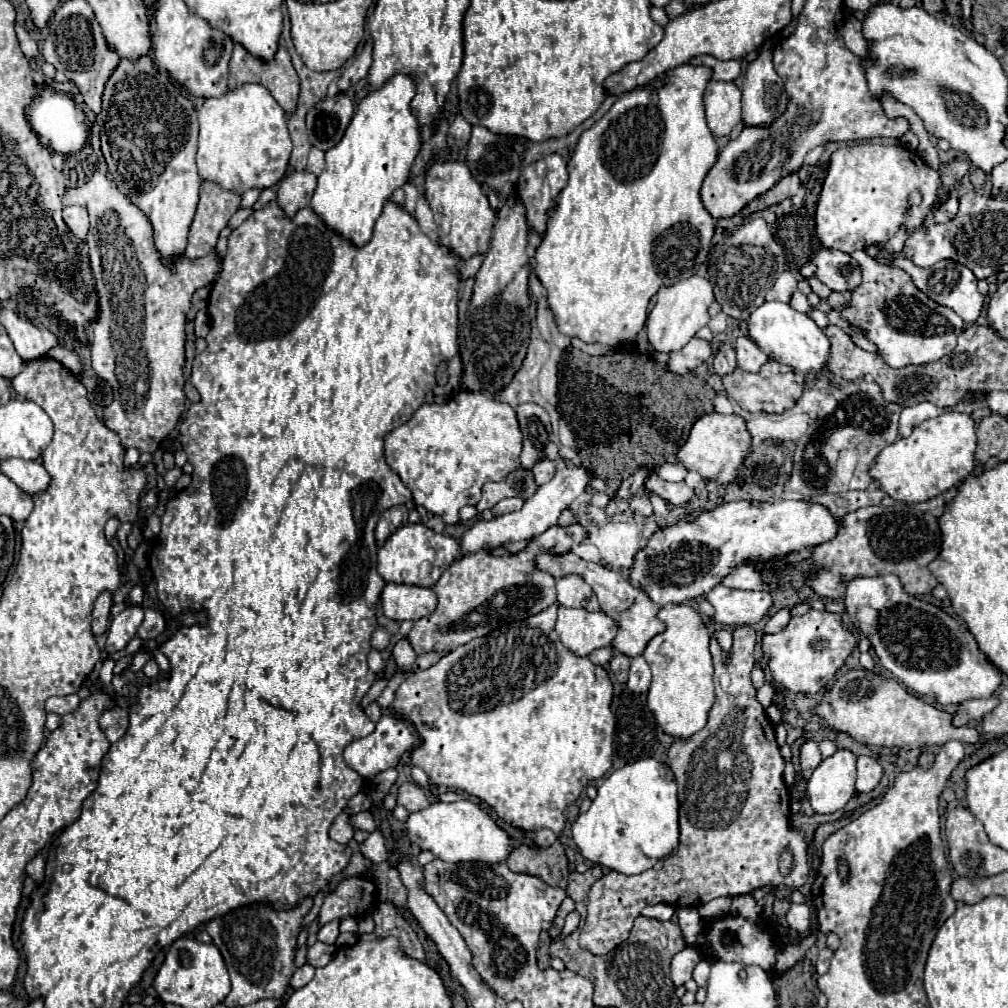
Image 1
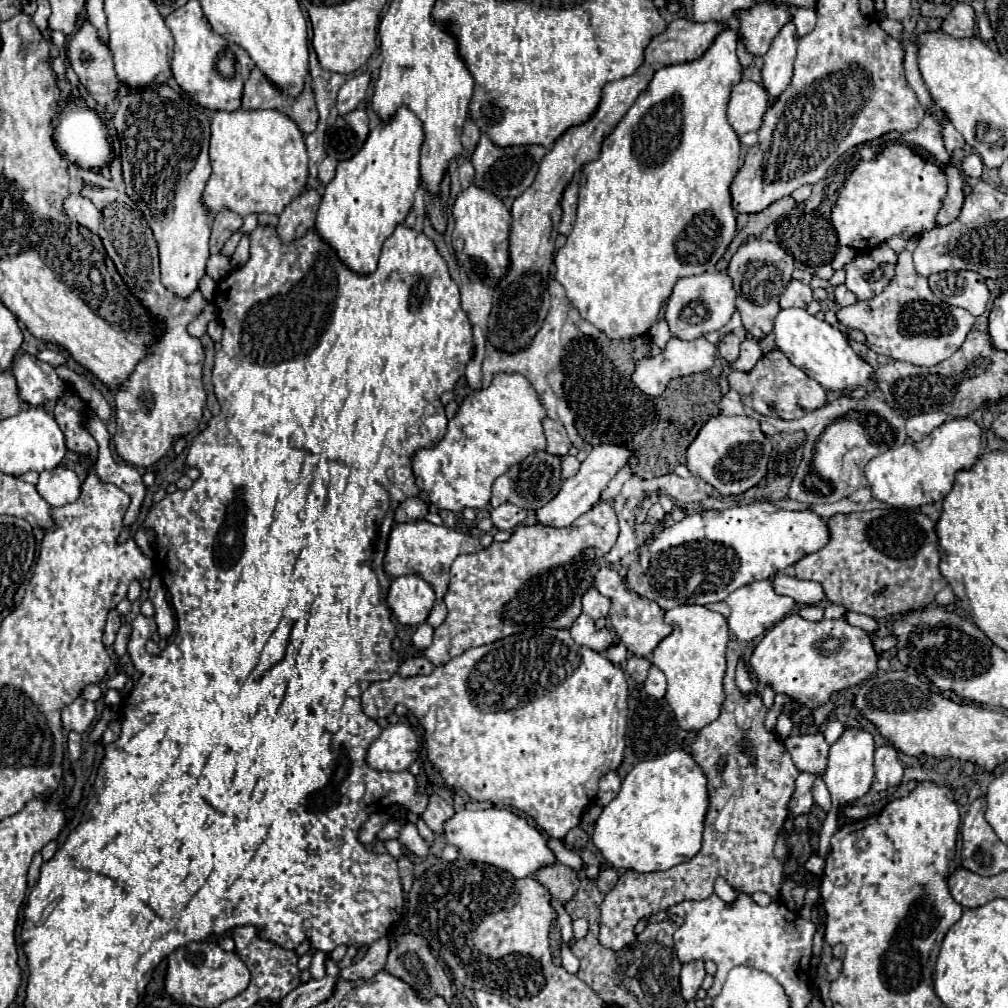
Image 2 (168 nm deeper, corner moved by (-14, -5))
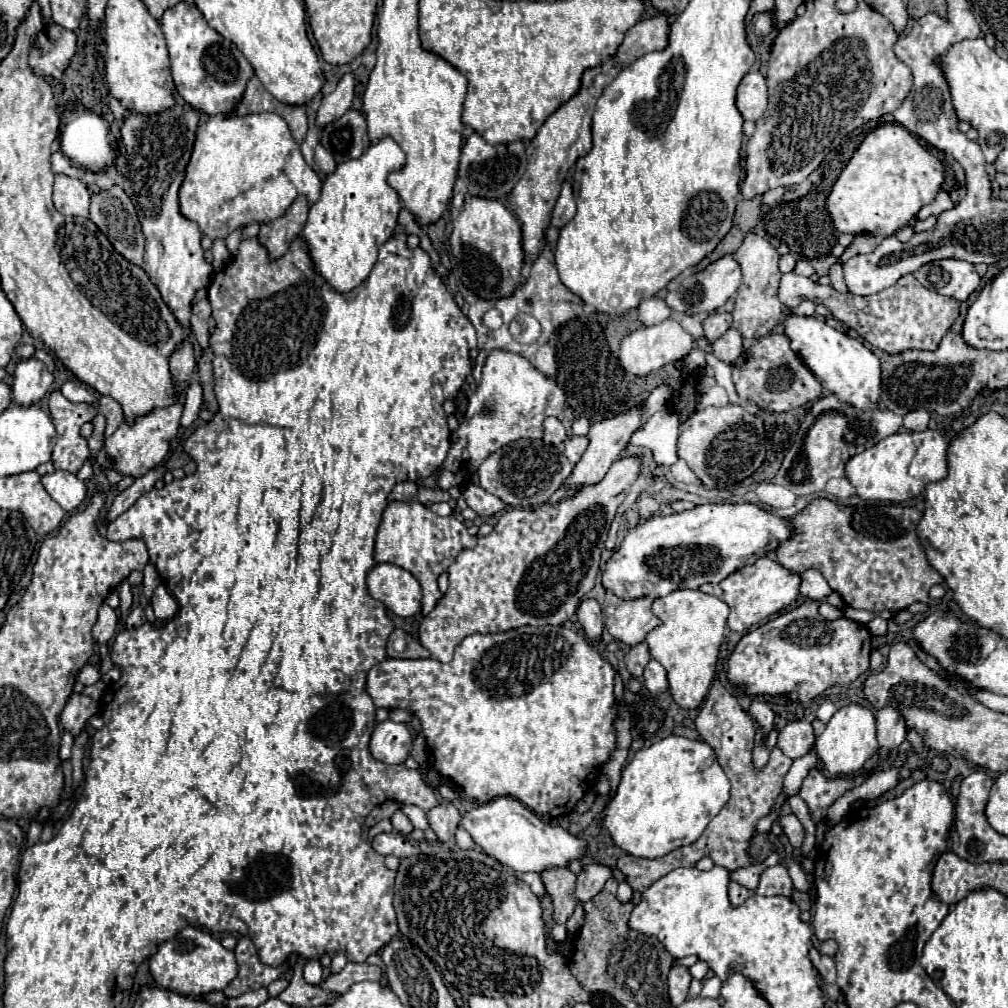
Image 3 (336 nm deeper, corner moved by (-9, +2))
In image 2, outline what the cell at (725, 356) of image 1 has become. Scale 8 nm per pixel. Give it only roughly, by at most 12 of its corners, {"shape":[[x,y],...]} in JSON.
{"shape":[[734,333],[722,337],[718,353],[726,363],[740,355],[740,339]]}

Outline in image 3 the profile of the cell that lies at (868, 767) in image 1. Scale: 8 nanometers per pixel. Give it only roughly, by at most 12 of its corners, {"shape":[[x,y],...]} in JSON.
{"shape":[[877,710],[879,754],[899,748],[907,724],[899,710]]}

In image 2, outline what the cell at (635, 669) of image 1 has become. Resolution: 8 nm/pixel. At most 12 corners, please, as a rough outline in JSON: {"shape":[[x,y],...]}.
{"shape":[[650,667],[644,689],[654,699],[666,693],[666,677]]}

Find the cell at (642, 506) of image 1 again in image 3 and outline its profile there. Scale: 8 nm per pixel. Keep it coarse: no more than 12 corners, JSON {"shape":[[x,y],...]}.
{"shape":[[641,496],[637,500],[639,514],[647,520],[659,514],[661,504],[653,496]]}

